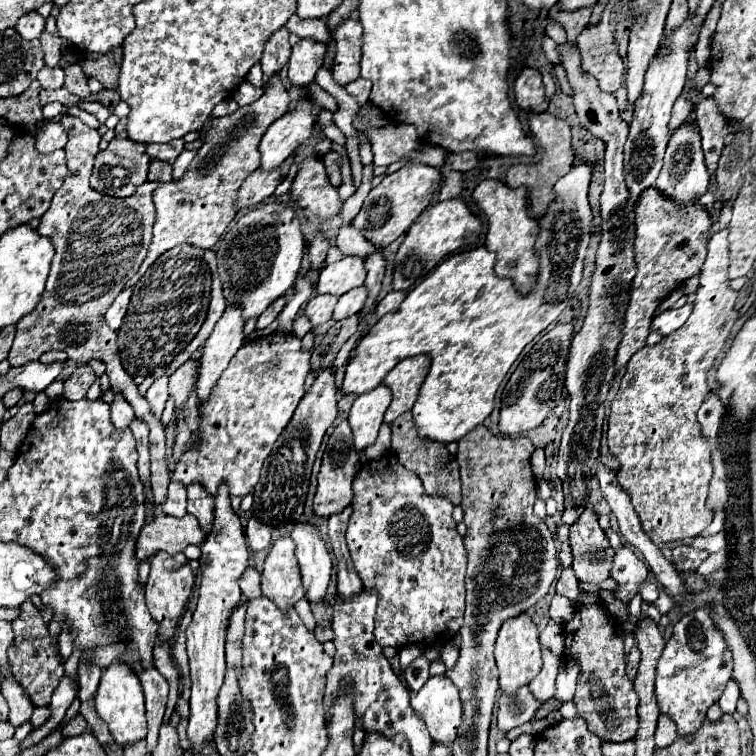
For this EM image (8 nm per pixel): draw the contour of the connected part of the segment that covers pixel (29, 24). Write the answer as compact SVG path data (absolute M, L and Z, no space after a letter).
M34 11L34 13L24 15L24 17L18 21L16 31L18 31L24 39L28 39L28 41L38 39L38 37L40 37L40 33L44 31L44 17L42 17L42 15L38 15L36 11Z

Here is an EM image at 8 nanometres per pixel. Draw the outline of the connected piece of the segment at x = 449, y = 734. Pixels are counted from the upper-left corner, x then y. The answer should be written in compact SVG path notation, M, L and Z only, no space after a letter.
M446 675L430 677L424 687L412 695L414 711L426 721L434 741L450 745L462 721L462 703L456 685Z

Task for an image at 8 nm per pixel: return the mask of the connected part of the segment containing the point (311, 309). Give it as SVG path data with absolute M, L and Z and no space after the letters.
M316 295L310 299L310 303L306 303L306 315L310 317L310 323L316 327L316 325L322 325L326 321L332 319L332 311L336 307L336 301L338 297L336 295Z

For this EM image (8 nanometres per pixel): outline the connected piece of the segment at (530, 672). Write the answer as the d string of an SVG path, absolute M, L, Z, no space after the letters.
M520 613L512 619L508 619L498 633L496 641L496 663L500 671L500 691L506 695L514 695L522 685L528 685L542 667L542 649L538 641L538 627L532 623L532 619L526 613Z

